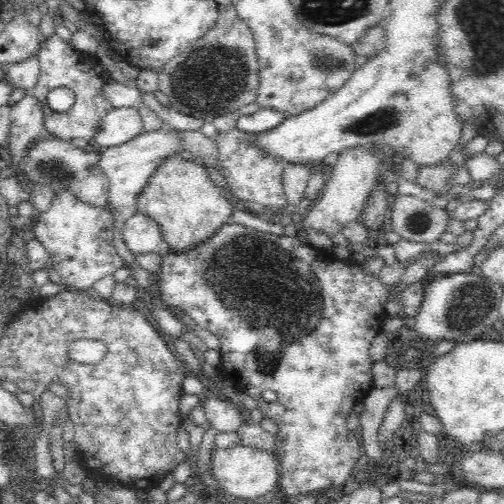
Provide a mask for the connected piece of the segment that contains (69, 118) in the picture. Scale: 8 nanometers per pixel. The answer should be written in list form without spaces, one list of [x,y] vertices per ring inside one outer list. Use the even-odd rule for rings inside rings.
[[[56,33],[50,38],[43,38],[36,58],[39,61],[39,78],[30,94],[40,102],[45,114],[44,131],[65,141],[71,141],[73,138],[84,138],[89,141],[94,138],[101,120],[113,108],[104,97],[104,86],[108,84],[110,75],[100,66],[98,58],[77,52],[73,44],[69,44]],[[54,88],[68,88],[74,92],[75,104],[70,110],[64,113],[54,112],[48,107],[46,96]]]

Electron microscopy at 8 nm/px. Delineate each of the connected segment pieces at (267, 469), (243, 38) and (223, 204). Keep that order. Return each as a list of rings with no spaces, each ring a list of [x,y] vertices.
[[[239,443],[227,449],[218,449],[211,456],[211,470],[214,478],[218,481],[225,499],[245,503],[254,501],[260,496],[275,492],[279,494],[280,473],[279,462],[275,454],[266,450],[246,446]]]
[[[232,3],[219,5],[219,14],[214,27],[190,46],[188,51],[178,54],[158,70],[158,90],[166,95],[170,106],[178,112],[212,123],[217,116],[224,116],[232,110],[238,111],[242,106],[256,103],[259,88],[258,71],[257,47],[252,30],[238,17]]]
[[[180,155],[166,158],[150,175],[134,209],[160,225],[166,244],[174,253],[193,249],[194,245],[208,240],[221,226],[230,222],[236,204],[216,186],[203,166],[184,160]]]

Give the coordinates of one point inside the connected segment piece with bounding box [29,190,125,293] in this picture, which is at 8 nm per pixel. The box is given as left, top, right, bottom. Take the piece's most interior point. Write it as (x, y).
(78, 237)

